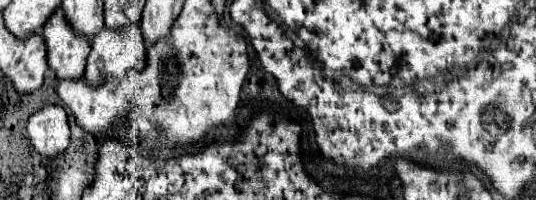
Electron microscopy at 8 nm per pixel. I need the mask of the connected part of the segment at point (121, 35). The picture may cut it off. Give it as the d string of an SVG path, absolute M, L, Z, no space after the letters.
M141 25L123 29L103 29L91 41L85 77L89 83L101 83L105 77L125 77L127 69L145 67L145 39Z

